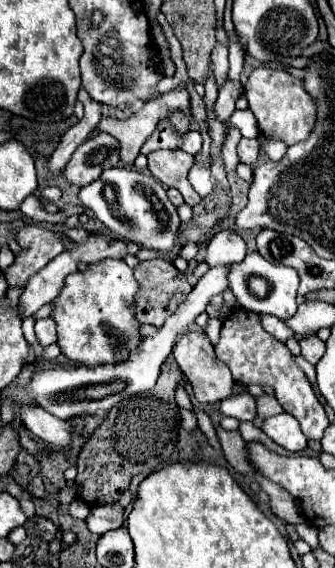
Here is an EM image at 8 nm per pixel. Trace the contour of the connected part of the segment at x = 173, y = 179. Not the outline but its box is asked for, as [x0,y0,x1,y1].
[148,151,202,207]

